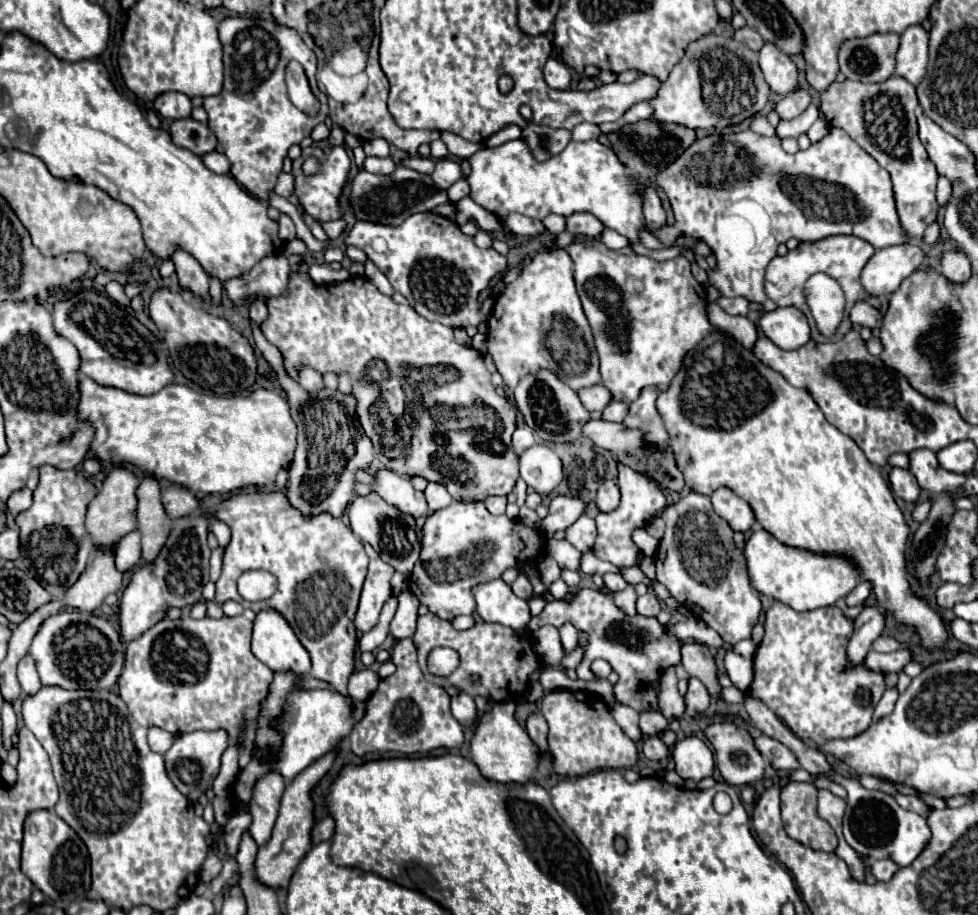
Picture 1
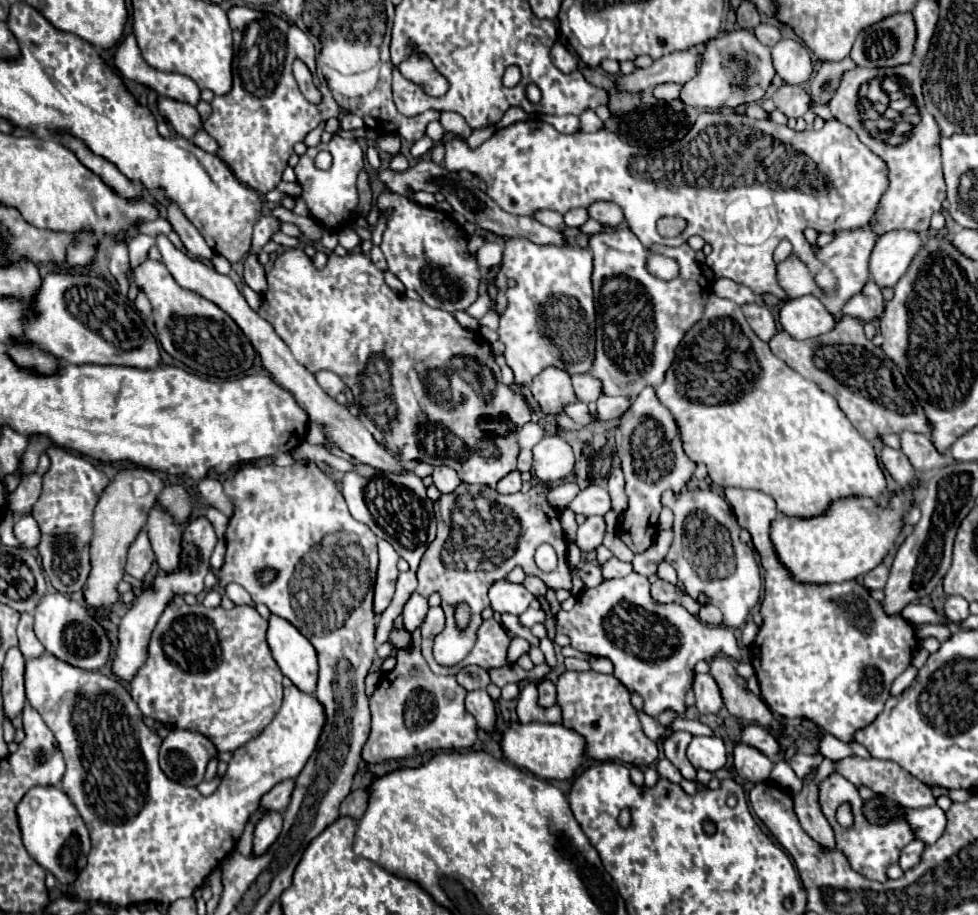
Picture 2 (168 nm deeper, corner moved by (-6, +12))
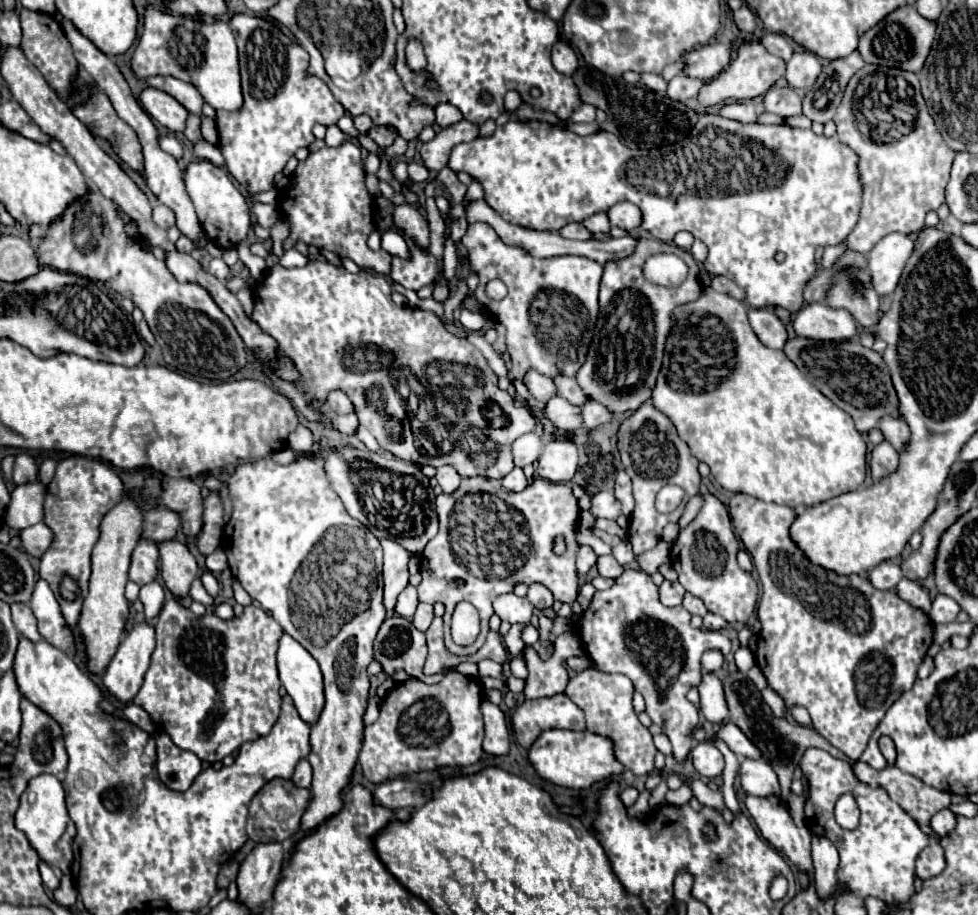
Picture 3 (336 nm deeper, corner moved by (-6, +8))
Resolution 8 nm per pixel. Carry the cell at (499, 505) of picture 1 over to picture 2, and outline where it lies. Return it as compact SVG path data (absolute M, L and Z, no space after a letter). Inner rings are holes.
M512 470L510 474L506 474L500 482L498 482L498 492L500 494L514 494L514 492L520 492L522 488L522 478L520 478L520 472L518 470Z

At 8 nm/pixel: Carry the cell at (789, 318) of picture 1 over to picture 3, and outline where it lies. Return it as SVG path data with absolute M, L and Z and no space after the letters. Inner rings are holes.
M806 304L792 318L794 332L812 340L850 340L856 334L856 322L850 312L834 310L826 304Z

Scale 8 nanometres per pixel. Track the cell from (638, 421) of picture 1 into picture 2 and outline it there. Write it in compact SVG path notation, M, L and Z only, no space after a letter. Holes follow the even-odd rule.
M646 388L638 394L638 398L632 402L630 410L626 410L626 414L622 414L620 424L616 428L616 454L622 460L622 470L626 476L626 494L628 494L628 510L622 514L622 532L628 536L628 548L632 552L644 552L646 548L650 548L654 534L656 534L656 526L658 526L658 514L660 514L660 494L664 490L674 490L676 494L686 486L686 482L692 478L696 464L684 454L682 450L682 440L680 440L680 432L678 426L674 422L674 416L670 414L670 410L656 398L654 388Z

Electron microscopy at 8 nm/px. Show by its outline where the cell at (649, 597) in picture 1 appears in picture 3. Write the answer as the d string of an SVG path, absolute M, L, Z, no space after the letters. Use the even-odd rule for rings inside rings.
M664 580L660 584L660 602L664 606L678 606L682 602L682 596L684 596L684 588L680 582Z

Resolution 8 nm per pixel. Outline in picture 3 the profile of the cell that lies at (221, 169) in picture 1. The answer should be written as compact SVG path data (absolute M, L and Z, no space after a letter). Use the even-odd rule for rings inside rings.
M190 116L188 122L186 122L186 130L184 130L184 136L188 138L188 142L202 142L202 134L200 134L200 118L198 116Z

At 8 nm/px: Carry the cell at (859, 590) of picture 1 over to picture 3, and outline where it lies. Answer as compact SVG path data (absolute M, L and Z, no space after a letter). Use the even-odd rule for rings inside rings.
M882 562L868 572L868 578L878 590L892 590L902 580L902 572L896 562Z

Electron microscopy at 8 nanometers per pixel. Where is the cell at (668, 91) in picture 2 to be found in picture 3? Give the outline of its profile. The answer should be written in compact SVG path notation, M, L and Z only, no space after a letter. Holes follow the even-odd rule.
M674 76L670 82L668 82L668 88L666 88L666 96L670 100L676 100L676 102L686 102L690 98L694 98L698 94L698 88L702 86L700 80L696 78L686 78L686 76Z

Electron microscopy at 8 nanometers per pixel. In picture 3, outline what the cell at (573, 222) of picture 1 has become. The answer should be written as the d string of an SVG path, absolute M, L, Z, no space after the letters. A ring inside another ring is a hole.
M620 202L620 204L614 204L608 210L608 218L610 218L610 224L612 226L624 228L628 232L636 232L640 228L642 214L640 214L638 206L634 206L630 202Z

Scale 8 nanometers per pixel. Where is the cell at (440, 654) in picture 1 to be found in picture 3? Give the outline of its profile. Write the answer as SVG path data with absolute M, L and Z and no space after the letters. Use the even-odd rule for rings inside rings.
M480 476L466 478L462 480L462 486L456 492L440 494L436 498L436 512L440 518L440 530L426 544L420 558L422 582L418 584L418 598L420 602L442 602L446 606L444 644L452 654L468 656L474 654L484 644L486 634L490 630L488 618L494 614L492 600L504 592L512 592L514 584L518 582L524 584L540 582L554 594L554 600L560 602L572 604L576 600L578 572L574 560L578 544L574 540L574 532L580 508L568 484L554 484L550 480L536 478L534 484L528 486L524 492L514 494L506 490L500 484L500 480ZM452 508L454 514L450 514ZM516 514L518 520L514 518ZM558 536L564 536L566 542L564 554L554 554L554 538ZM462 600L474 604L482 620L480 636L472 646L456 646L450 638L450 618L454 606Z

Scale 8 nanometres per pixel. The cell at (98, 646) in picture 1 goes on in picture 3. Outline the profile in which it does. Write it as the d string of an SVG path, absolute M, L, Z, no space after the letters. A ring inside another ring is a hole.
M44 580L36 582L34 594L32 594L28 606L32 608L32 612L38 620L40 636L46 642L50 642L52 646L56 646L58 650L64 650L68 654L76 654L74 632L70 630L70 626L66 626L66 620L60 612L58 600L54 598L50 586Z

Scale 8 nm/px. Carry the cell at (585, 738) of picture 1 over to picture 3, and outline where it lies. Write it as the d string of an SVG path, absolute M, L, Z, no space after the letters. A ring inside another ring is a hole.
M586 668L578 674L572 674L566 692L564 692L586 716L586 730L592 734L600 734L614 744L616 760L636 776L646 776L654 770L656 748L652 744L652 734L644 728L638 716L632 710L632 694L634 686L630 678L624 674L606 674L596 668Z

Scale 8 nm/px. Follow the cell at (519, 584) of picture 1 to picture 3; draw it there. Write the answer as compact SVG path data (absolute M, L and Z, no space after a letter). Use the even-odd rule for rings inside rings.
M530 584L528 586L528 600L538 608L538 610L546 610L552 606L554 598L550 594L550 590L542 584Z

